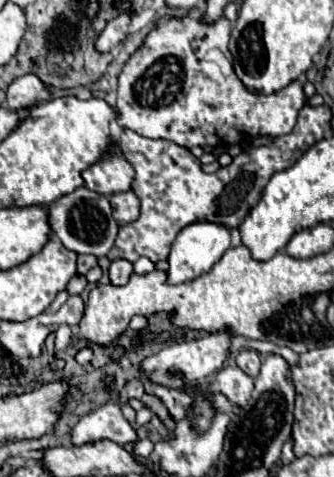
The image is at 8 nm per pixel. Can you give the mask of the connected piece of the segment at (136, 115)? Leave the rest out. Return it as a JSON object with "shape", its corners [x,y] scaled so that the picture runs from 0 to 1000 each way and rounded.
{"shape":[[[494,36],[470,48],[470,57],[440,73],[428,99],[374,132],[356,157],[356,187],[350,187],[350,220],[344,237],[350,254],[368,270],[398,270],[428,287],[452,291],[506,291],[542,308],[668,308],[722,300],[728,287],[769,287],[805,283],[835,287],[871,279],[877,262],[889,258],[889,237],[913,220],[907,178],[895,170],[865,174],[859,182],[811,195],[751,195],[740,191],[698,149],[698,132],[686,124],[686,82],[692,61],[674,36],[620,52],[602,40],[572,36]]]}

